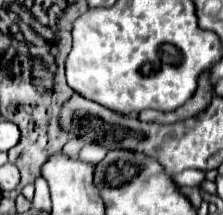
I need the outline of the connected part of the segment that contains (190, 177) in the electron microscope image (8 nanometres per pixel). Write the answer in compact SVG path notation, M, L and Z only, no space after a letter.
M183 171L183 173L179 173L179 175L173 177L173 183L179 185L179 187L183 187L183 185L197 187L197 185L203 183L203 179L205 179L203 171Z

